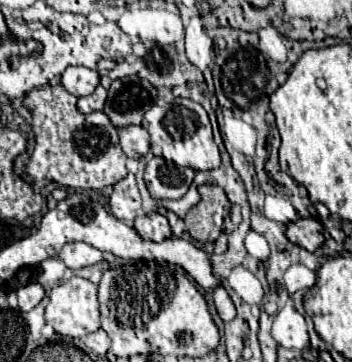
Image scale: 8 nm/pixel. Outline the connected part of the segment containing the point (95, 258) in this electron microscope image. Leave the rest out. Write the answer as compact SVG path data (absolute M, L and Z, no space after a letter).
M67 243L61 249L59 259L69 269L83 269L83 267L91 267L91 265L103 261L103 253L95 247L89 247L87 243Z

